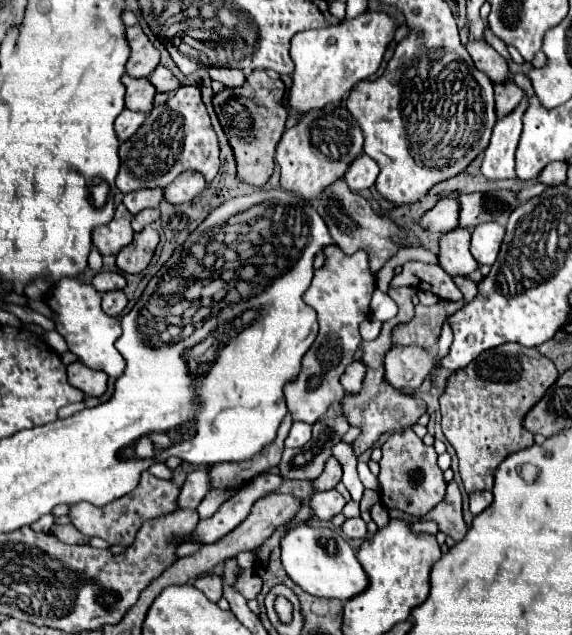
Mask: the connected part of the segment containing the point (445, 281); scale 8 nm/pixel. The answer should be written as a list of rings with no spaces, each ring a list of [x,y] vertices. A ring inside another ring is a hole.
[[[417,261],[405,263],[403,271],[393,279],[397,279],[397,287],[411,285],[419,291],[431,291],[447,301],[459,301],[463,297],[453,279],[439,265],[417,263]]]

